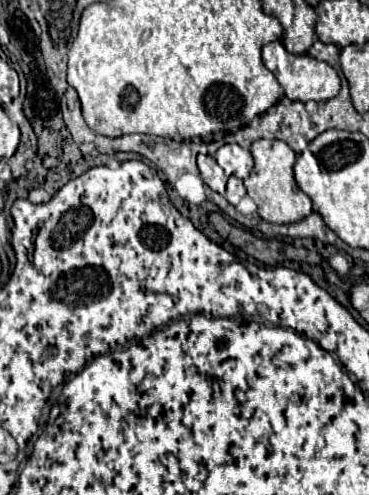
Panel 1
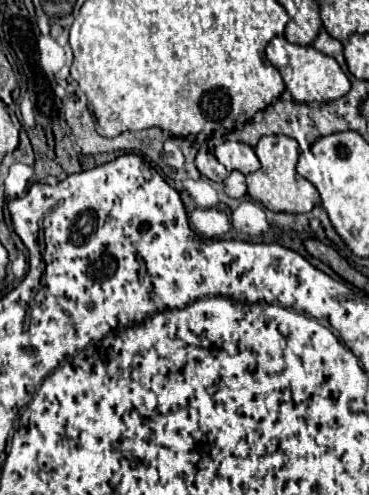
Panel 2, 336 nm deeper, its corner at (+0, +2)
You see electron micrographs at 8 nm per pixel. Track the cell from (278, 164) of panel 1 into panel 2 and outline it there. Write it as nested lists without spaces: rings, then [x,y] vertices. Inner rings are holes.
[[[288,136],[260,138],[256,146],[256,156],[262,166],[254,174],[246,176],[248,194],[272,212],[288,212],[288,214],[310,212],[320,202],[320,196],[318,196],[318,190],[296,172],[298,154],[300,154],[300,148],[294,138],[288,138]]]

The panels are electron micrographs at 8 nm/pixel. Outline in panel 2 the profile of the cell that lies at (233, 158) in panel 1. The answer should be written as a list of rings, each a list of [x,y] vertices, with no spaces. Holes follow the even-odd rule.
[[[224,142],[224,144],[216,146],[214,154],[220,160],[220,164],[226,166],[228,172],[238,170],[244,176],[248,176],[260,168],[260,160],[258,160],[254,148],[244,142]]]

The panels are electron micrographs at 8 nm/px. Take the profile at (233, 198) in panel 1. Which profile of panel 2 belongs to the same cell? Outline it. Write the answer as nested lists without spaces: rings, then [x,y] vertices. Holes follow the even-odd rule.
[[[230,172],[228,178],[224,180],[224,188],[226,188],[226,194],[230,198],[244,198],[246,196],[246,178],[242,172]]]

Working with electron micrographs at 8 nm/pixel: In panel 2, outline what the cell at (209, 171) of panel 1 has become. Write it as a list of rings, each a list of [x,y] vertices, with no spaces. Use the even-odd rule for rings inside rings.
[[[206,150],[198,152],[198,156],[196,156],[196,168],[198,168],[198,172],[202,176],[206,176],[208,180],[218,182],[218,184],[222,184],[224,178],[228,176],[228,170],[216,160],[216,156],[212,152],[206,152]]]

